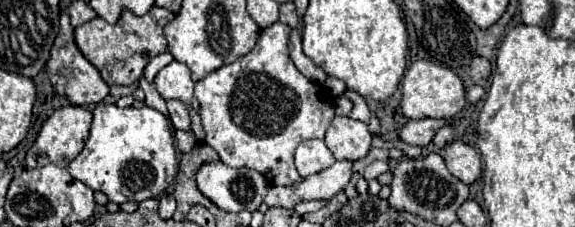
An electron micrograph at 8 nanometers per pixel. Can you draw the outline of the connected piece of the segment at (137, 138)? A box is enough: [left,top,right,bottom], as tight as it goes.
[68,103,178,205]

